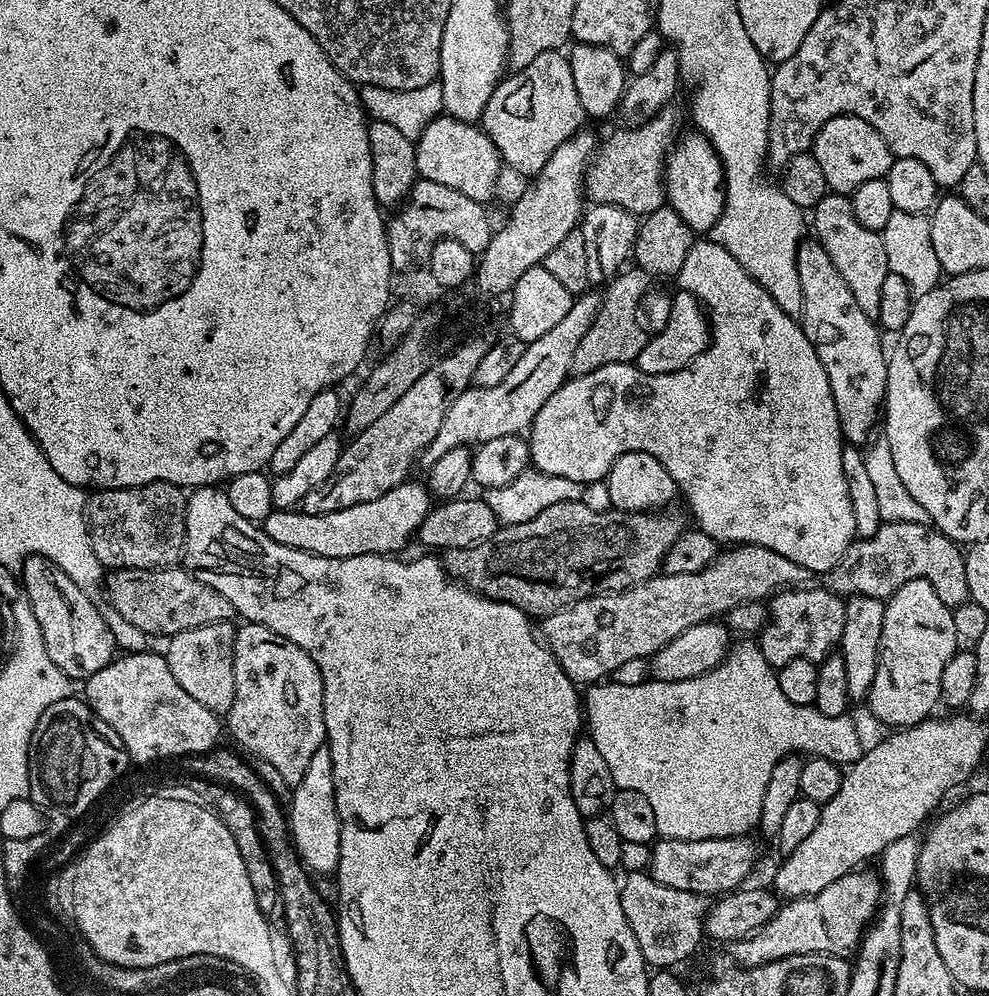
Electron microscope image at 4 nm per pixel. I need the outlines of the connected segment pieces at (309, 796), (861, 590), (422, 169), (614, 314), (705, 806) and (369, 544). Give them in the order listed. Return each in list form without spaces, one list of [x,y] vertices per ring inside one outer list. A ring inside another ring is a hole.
[[[327,746],[314,750],[314,758],[310,758],[310,766],[306,766],[302,782],[295,784],[292,789],[292,801],[286,807],[286,815],[296,855],[309,873],[335,873],[340,861],[340,819],[334,790],[334,762],[330,762]]]
[[[905,520],[893,524],[881,523],[874,535],[853,540],[838,566],[834,566],[826,576],[827,587],[841,597],[869,596],[883,601],[911,580],[930,582],[945,606],[959,609],[959,604],[968,600],[961,545],[944,532],[939,532],[931,523]]]
[[[441,114],[430,122],[430,126],[426,126],[426,130],[422,130],[415,145],[419,179],[450,186],[450,190],[458,190],[458,194],[466,194],[466,198],[474,198],[481,202],[488,202],[495,194],[502,161],[500,151],[484,133],[483,127]]]
[[[635,266],[625,267],[608,281],[602,292],[598,314],[586,330],[582,342],[578,342],[578,350],[574,350],[574,362],[570,362],[570,373],[573,377],[585,376],[602,366],[631,364],[636,361],[649,337],[640,321],[640,303],[648,292],[648,283],[648,273]]]
[[[744,638],[741,644],[733,643],[728,649],[728,655],[724,657],[722,663],[720,663],[717,668],[710,670],[706,674],[702,674],[698,678],[686,678],[682,682],[662,682],[661,680],[653,680],[651,678],[646,679],[646,681],[640,685],[636,686],[622,686],[615,684],[613,682],[597,682],[587,689],[586,695],[582,700],[582,708],[586,713],[586,732],[587,735],[594,742],[594,746],[598,746],[598,754],[602,754],[602,758],[606,758],[606,766],[610,766],[610,775],[614,777],[614,782],[616,783],[617,789],[625,788],[626,790],[638,790],[638,794],[644,795],[646,799],[650,802],[650,806],[654,809],[654,822],[656,823],[656,831],[661,837],[667,838],[669,840],[705,840],[706,838],[730,838],[731,836],[743,836],[745,834],[751,833],[751,828],[755,829],[760,823],[760,815],[762,814],[762,802],[766,798],[766,786],[770,782],[770,773],[774,771],[774,766],[778,766],[778,762],[784,756],[790,756],[793,754],[803,754],[808,758],[819,758],[822,760],[832,760],[835,764],[841,766],[851,766],[858,757],[866,751],[866,744],[860,741],[860,732],[856,729],[856,724],[851,720],[851,715],[845,714],[842,716],[827,716],[822,714],[811,704],[806,706],[798,706],[794,702],[790,702],[786,698],[786,694],[782,694],[781,688],[778,686],[778,678],[776,677],[776,669],[772,667],[771,664],[766,662],[766,658],[762,658],[760,653],[760,645],[755,639]]]
[[[402,483],[394,490],[382,494],[382,498],[374,498],[374,502],[358,502],[358,506],[346,506],[346,510],[334,510],[330,514],[306,514],[303,510],[277,508],[264,519],[262,527],[266,535],[274,538],[274,542],[322,558],[354,558],[371,552],[376,556],[396,554],[408,539],[412,540],[417,535],[419,527],[434,505],[433,497],[425,485],[412,483]]]

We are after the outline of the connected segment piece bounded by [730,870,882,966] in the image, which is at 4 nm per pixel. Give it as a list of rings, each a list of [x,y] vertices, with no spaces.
[[[868,870],[847,872],[842,878],[838,878],[838,882],[830,882],[830,886],[826,886],[826,890],[818,890],[818,894],[802,896],[799,900],[788,900],[781,903],[776,909],[776,916],[770,918],[770,922],[766,922],[766,926],[762,926],[747,940],[737,940],[735,944],[731,945],[730,952],[736,959],[733,961],[740,966],[751,966],[802,954],[814,954],[815,952],[836,954],[844,950],[840,948],[855,949],[882,904],[882,881],[879,875],[875,871],[864,871]]]

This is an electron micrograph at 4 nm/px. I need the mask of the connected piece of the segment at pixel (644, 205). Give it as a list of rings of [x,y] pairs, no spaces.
[[[675,106],[664,108],[650,122],[640,128],[627,127],[624,132],[616,132],[608,141],[601,143],[596,155],[588,161],[586,173],[586,196],[589,201],[597,204],[617,204],[622,210],[630,210],[638,218],[649,216],[654,210],[665,207],[665,159],[680,128],[680,112]]]

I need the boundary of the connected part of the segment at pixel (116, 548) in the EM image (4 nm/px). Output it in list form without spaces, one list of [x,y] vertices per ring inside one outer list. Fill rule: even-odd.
[[[150,482],[137,488],[102,488],[86,500],[90,546],[105,569],[174,568],[184,555],[188,492],[179,484]]]

